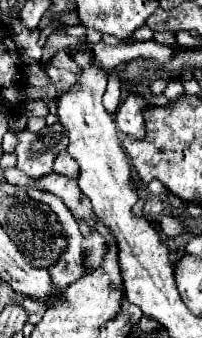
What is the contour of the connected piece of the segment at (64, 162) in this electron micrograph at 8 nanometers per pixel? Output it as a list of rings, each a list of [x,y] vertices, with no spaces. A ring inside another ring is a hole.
[[[63,150],[63,152],[55,158],[53,170],[55,170],[57,174],[69,176],[69,178],[77,178],[77,174],[79,174],[79,166],[77,166],[77,162],[69,156],[69,152],[67,152],[67,150]]]

